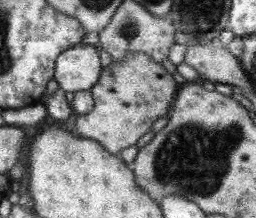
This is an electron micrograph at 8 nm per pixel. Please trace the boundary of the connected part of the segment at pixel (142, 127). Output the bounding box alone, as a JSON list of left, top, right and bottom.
[75,51,179,154]

